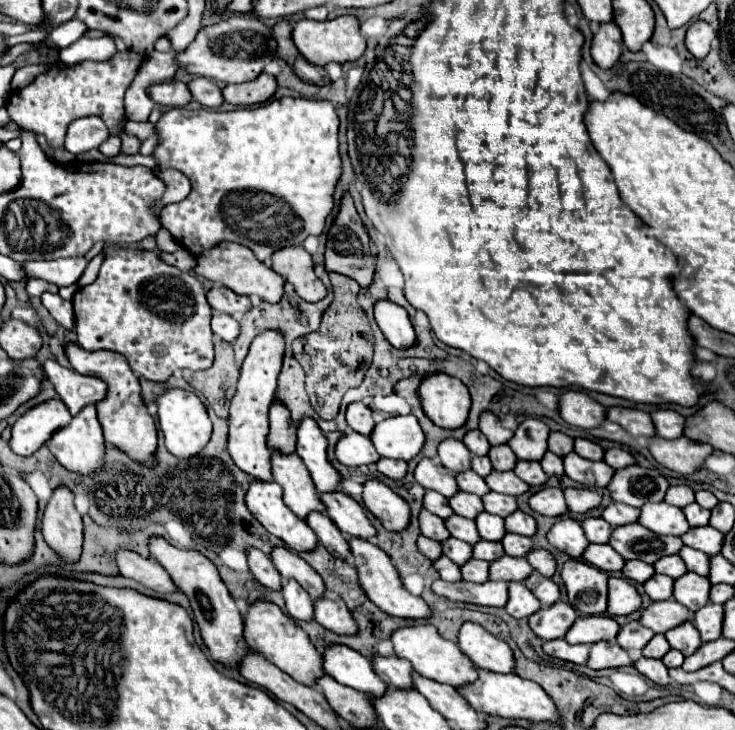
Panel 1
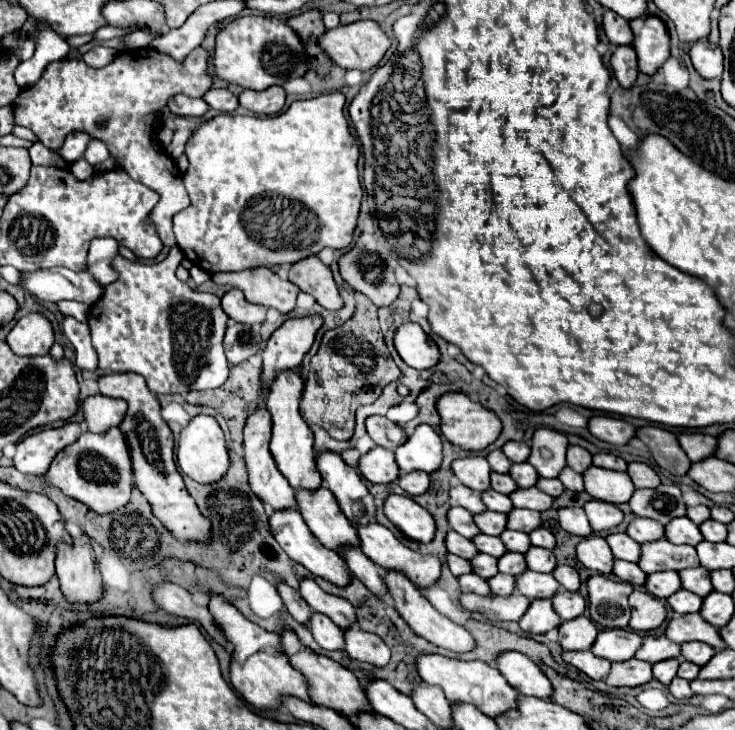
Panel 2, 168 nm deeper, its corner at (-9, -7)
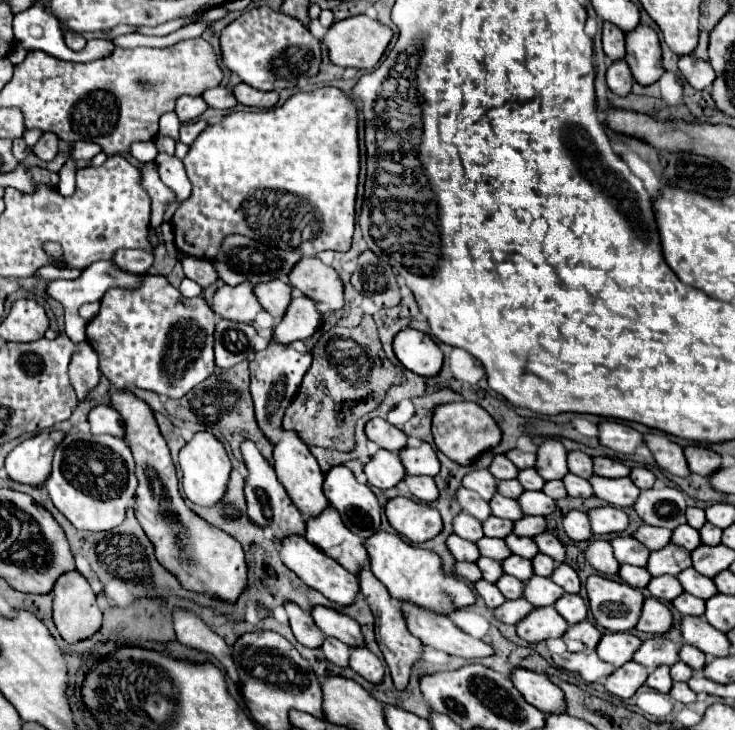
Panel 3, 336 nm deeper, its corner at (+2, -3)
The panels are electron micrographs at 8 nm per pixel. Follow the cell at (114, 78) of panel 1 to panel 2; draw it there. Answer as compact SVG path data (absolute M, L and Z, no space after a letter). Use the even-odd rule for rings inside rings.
M154 48L122 52L104 68L90 68L82 60L58 60L48 64L42 78L34 86L24 88L14 100L14 122L30 128L50 150L58 150L74 130L84 130L96 140L106 142L110 154L120 158L120 166L136 182L142 182L160 194L160 202L148 218L160 240L172 248L176 244L172 216L188 208L190 198L174 160L170 160L160 142L156 142L160 122L154 114L170 96L186 94L198 98L210 84L208 52L204 48L192 50L182 64Z

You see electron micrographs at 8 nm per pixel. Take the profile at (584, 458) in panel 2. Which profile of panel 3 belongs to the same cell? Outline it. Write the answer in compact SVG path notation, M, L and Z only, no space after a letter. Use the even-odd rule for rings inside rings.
M575 450L575 452L569 452L567 454L567 462L569 462L569 470L585 480L589 480L593 476L593 460L591 456Z

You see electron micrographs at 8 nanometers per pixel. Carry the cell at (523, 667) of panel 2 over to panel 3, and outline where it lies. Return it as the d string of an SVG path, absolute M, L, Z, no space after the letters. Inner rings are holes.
M517 668L511 674L513 684L529 704L545 714L565 714L565 694L545 674Z

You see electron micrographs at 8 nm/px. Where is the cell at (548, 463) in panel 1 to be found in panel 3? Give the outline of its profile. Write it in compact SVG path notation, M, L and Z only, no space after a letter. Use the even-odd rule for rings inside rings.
M567 474L563 478L563 484L565 484L569 496L581 496L581 498L593 496L593 486L585 478L577 478L575 474Z

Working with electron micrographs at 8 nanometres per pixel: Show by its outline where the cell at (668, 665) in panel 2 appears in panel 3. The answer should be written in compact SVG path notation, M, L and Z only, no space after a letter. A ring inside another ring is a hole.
M661 666L661 668L653 670L649 674L649 678L647 678L647 686L657 690L657 692L663 692L663 694L667 694L671 690L671 684L673 684L673 680L669 676L669 668L667 666Z

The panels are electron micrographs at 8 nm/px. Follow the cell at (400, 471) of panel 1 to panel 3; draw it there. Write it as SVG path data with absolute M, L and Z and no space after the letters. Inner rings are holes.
M407 476L403 480L411 494L421 500L421 502L435 502L439 498L439 488L433 478L417 478L417 476Z

